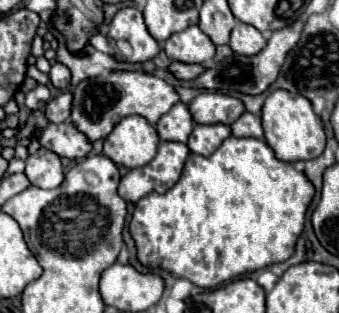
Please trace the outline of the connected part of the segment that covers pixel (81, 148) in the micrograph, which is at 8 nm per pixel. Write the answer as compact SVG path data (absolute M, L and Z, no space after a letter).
M71 122L49 124L39 142L41 146L53 150L57 156L69 160L85 158L87 152L91 150L91 142Z

